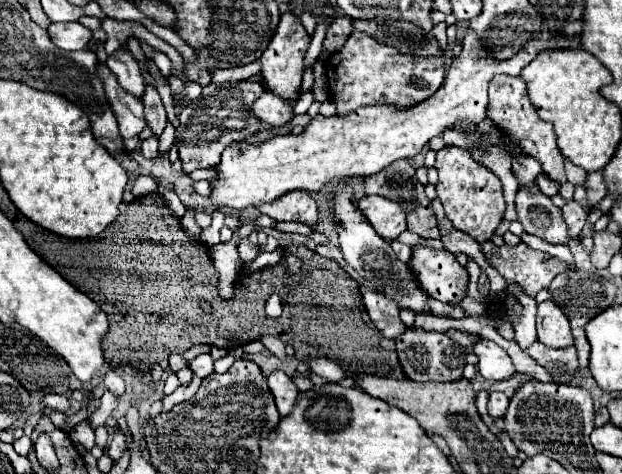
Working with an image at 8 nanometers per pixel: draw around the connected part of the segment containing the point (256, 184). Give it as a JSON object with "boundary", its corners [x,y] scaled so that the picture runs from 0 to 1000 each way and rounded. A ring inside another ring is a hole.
{"boundary":[[[751,68],[744,80],[744,110],[735,127],[728,127],[722,156],[712,173],[712,181],[683,215],[658,228],[658,232],[635,232],[629,224],[590,224],[577,228],[574,236],[564,236],[558,245],[532,245],[523,249],[510,241],[497,266],[484,283],[458,283],[445,291],[432,291],[423,304],[400,304],[400,300],[375,300],[365,308],[359,321],[359,333],[352,342],[352,380],[339,384],[339,422],[346,435],[365,435],[375,443],[391,443],[400,435],[413,435],[423,426],[442,426],[442,418],[452,418],[465,401],[490,401],[500,409],[510,409],[516,401],[529,401],[561,376],[571,371],[596,371],[625,350],[629,342],[641,333],[664,333],[667,325],[677,321],[677,312],[699,287],[709,287],[715,270],[732,266],[732,257],[751,253],[751,257],[773,257],[780,249],[780,228],[783,228],[783,177],[796,156],[818,156],[818,160],[834,160],[834,152],[870,110],[870,105],[886,105],[886,101],[931,101],[928,84],[912,84],[912,80],[889,80],[889,84],[854,84],[847,97],[828,114],[825,122],[812,131],[793,131],[789,118],[770,118],[770,89],[764,72]]]}

